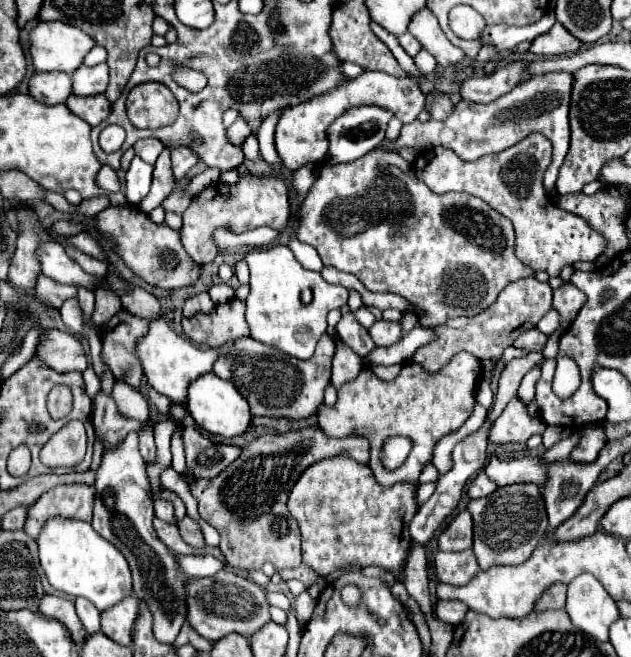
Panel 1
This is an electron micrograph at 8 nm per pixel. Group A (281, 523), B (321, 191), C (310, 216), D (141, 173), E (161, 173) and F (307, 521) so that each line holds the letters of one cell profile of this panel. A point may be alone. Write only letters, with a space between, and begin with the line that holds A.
A
B C
D
E
F

